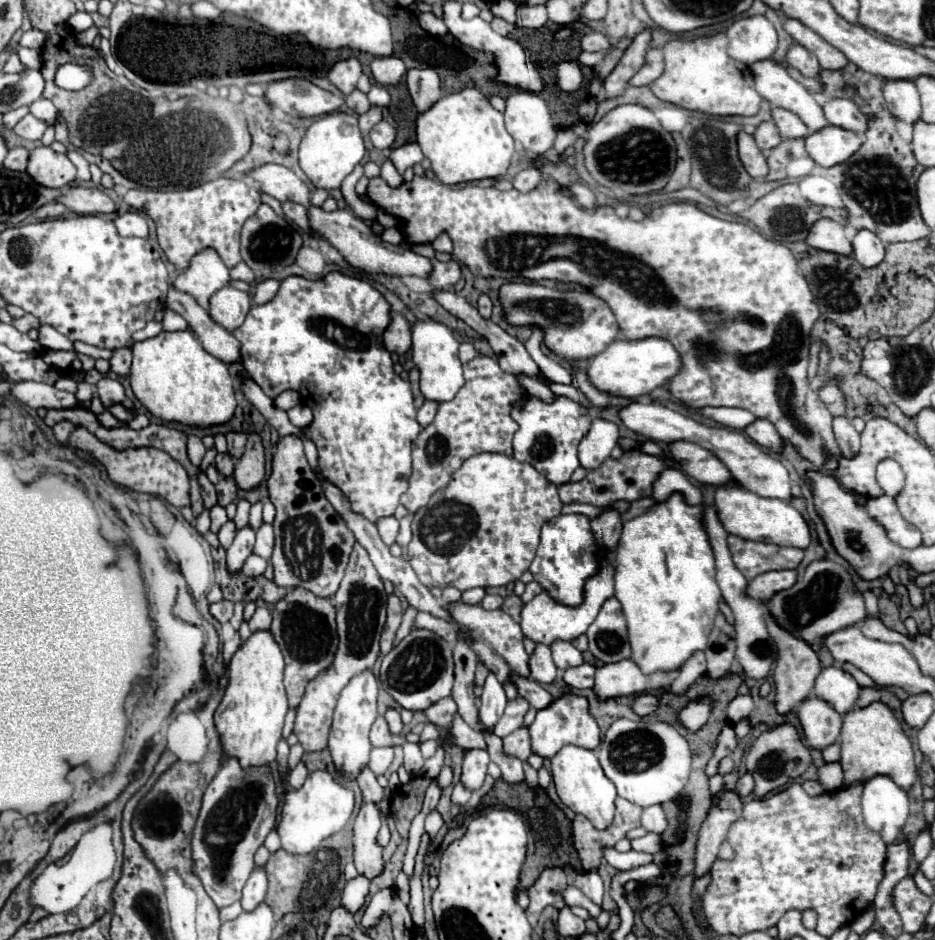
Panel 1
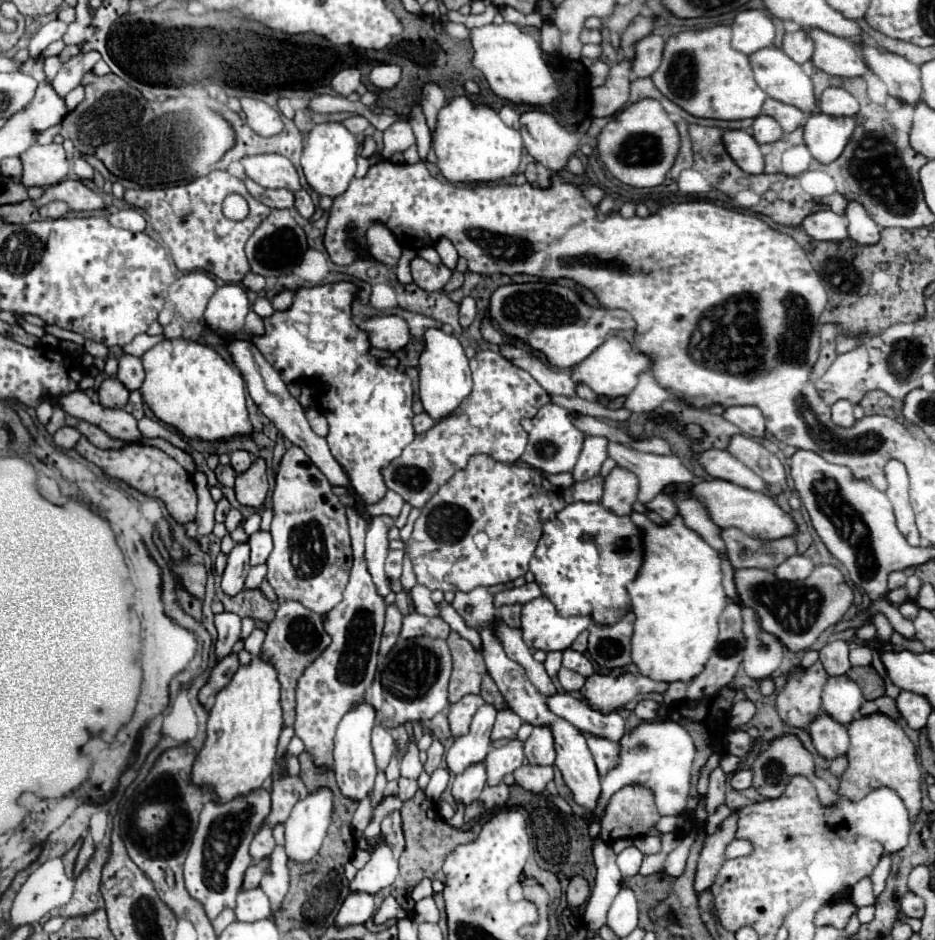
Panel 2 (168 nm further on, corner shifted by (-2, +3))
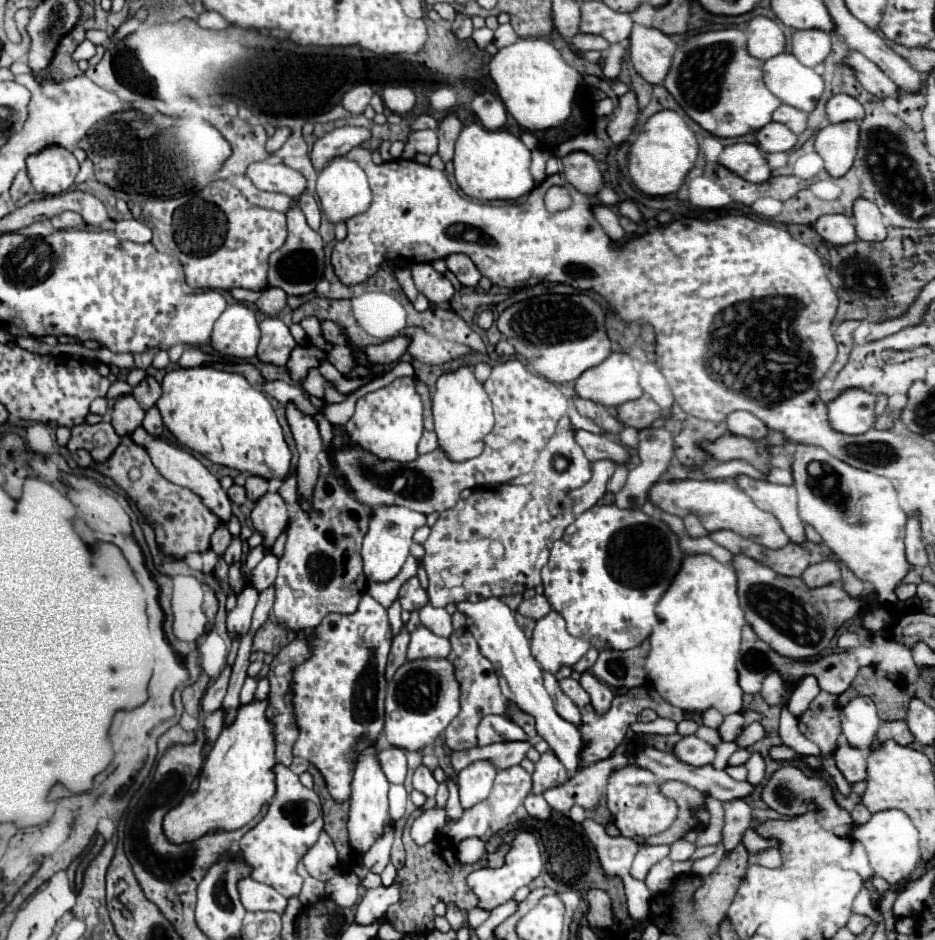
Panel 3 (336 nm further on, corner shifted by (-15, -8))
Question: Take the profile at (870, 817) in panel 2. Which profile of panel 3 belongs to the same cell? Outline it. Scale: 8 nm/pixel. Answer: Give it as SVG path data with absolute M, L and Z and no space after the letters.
M883 810L871 816L867 824L852 825L851 837L854 837L849 868L861 868L861 873L874 873L881 876L891 886L907 880L919 862L919 836L909 816L901 810Z

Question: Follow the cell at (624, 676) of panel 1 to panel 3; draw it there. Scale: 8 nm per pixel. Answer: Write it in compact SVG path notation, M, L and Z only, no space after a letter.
M639 686L639 688L631 688L627 694L621 694L621 696L615 696L611 708L607 714L597 714L591 706L585 706L581 710L581 716L583 716L583 726L581 726L581 736L583 736L583 750L579 754L579 768L585 768L585 766L591 766L595 764L597 760L603 760L607 758L627 736L627 730L629 730L629 724L637 720L637 714L643 710L643 708L651 708L655 710L661 718L669 718L673 722L681 722L685 718L685 712L671 706L669 702L665 702L653 688L649 686Z

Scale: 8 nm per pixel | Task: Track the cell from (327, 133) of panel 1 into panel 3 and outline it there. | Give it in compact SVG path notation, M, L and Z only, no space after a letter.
M345 156L335 158L317 176L317 196L321 200L321 210L329 222L347 222L349 218L363 214L371 204L371 188L367 182L367 174L355 160L349 160Z

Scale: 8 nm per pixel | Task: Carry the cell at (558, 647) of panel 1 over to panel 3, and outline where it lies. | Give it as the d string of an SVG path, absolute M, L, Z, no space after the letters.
M583 672L581 686L591 696L591 706L595 708L595 712L599 712L599 714L607 712L607 708L611 706L611 700L613 700L613 692L607 688L607 684L599 682L593 674Z

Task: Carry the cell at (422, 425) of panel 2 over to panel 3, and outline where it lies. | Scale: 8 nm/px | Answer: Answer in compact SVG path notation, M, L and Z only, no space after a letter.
M425 432L425 434L423 434L423 438L421 438L421 442L419 442L419 446L417 446L419 454L427 454L427 452L433 452L435 448L439 448L435 432Z

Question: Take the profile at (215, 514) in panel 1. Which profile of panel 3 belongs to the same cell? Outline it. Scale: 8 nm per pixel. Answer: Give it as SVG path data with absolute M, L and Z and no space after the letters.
M233 564L229 568L229 588L233 594L243 592L243 576L241 576L241 564Z

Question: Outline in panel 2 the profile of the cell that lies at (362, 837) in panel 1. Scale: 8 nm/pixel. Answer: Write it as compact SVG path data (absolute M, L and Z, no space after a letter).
M380 835L374 843L370 843L366 837L358 837L356 845L362 851L370 851L370 861L358 869L354 881L350 883L350 891L366 891L374 895L376 891L392 885L398 873L398 861L394 859L386 839Z

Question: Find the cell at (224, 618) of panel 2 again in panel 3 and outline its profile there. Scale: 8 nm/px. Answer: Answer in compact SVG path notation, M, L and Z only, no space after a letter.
M225 666L225 670L221 672L221 676L207 688L203 700L201 700L201 708L205 714L211 714L215 710L221 708L223 704L223 696L227 692L227 684L229 684L229 676L231 676L231 666Z

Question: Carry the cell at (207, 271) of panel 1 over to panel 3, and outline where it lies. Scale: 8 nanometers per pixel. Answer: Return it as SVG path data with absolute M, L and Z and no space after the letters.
M205 290L183 296L181 306L171 324L177 334L177 340L189 346L205 344L211 336L215 320L225 308L227 302L217 290Z

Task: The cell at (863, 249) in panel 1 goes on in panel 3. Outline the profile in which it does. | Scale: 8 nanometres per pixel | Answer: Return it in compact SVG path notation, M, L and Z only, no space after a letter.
M857 198L853 203L851 218L859 240L881 242L887 236L883 214L875 206L875 202L867 198Z

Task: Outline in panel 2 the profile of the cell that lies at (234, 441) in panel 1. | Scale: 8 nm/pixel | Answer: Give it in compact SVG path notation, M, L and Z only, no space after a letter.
M244 449L230 453L230 465L234 467L236 473L246 471L250 467L250 463L252 463L252 455L248 451L244 451Z

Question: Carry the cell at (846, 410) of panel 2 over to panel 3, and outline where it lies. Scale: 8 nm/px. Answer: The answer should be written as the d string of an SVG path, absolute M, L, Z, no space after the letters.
M849 388L841 392L835 400L827 402L827 416L833 430L843 434L863 434L875 422L875 402L873 392L863 392L861 388Z

